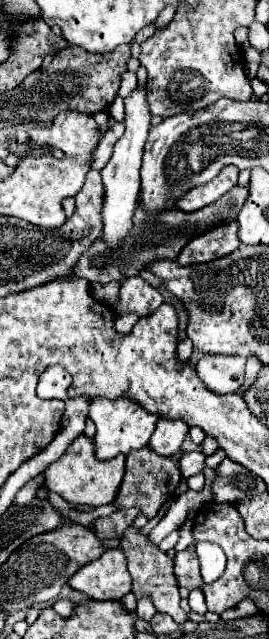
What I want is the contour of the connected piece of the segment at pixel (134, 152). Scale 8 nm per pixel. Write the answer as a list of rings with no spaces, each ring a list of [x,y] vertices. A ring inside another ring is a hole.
[[[136,88],[126,100],[126,118],[124,118],[124,126],[126,132],[124,136],[114,144],[114,154],[108,160],[108,164],[100,170],[102,174],[102,184],[104,184],[104,206],[102,206],[102,222],[104,222],[104,234],[102,240],[106,240],[106,244],[110,244],[110,248],[118,248],[118,244],[122,244],[122,240],[128,236],[128,232],[132,230],[132,218],[134,218],[134,208],[138,204],[138,196],[140,196],[140,162],[142,162],[142,150],[146,144],[146,136],[148,136],[148,128],[150,128],[150,112],[148,112],[148,104],[146,104],[146,90],[144,88]]]

